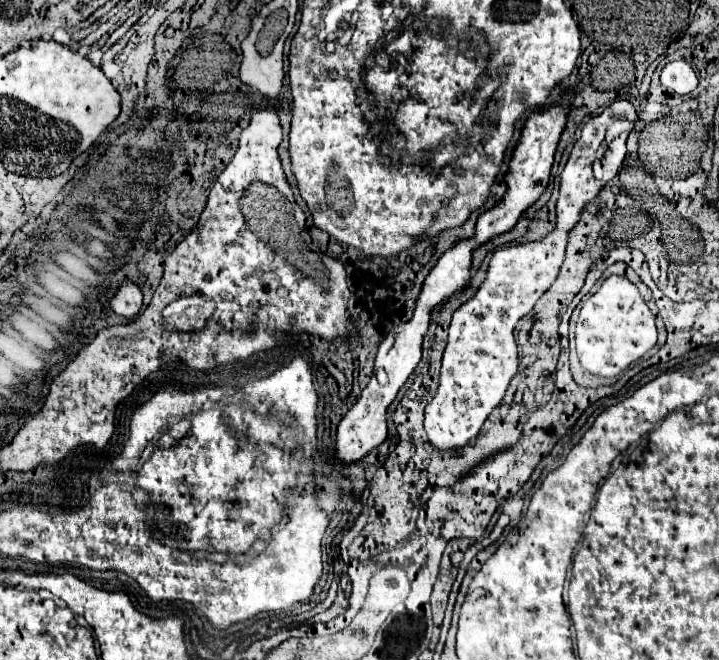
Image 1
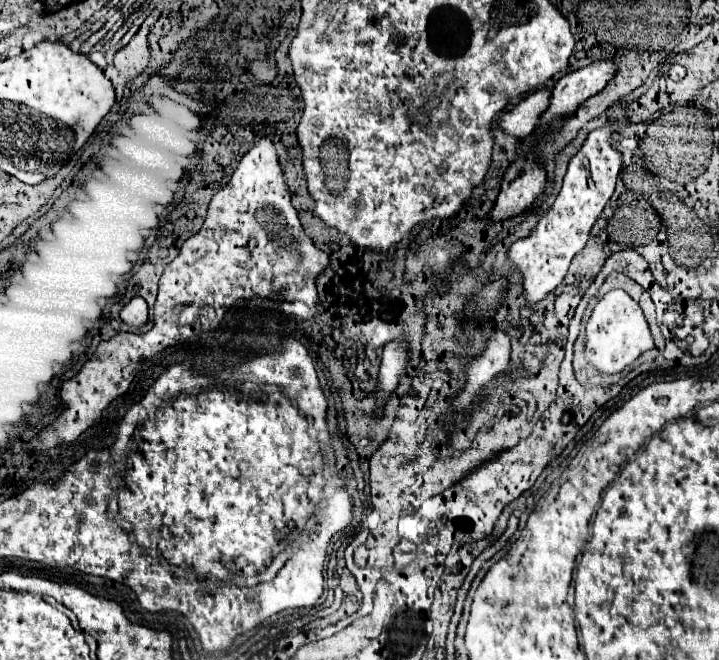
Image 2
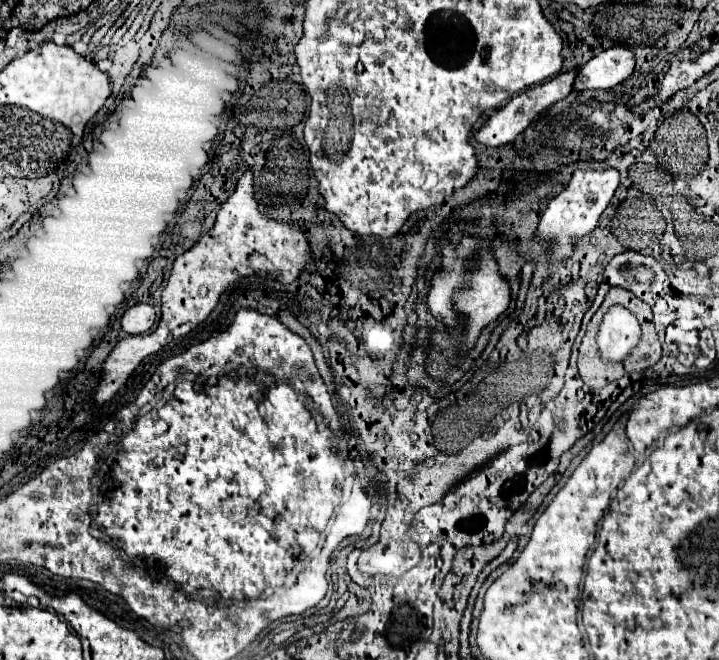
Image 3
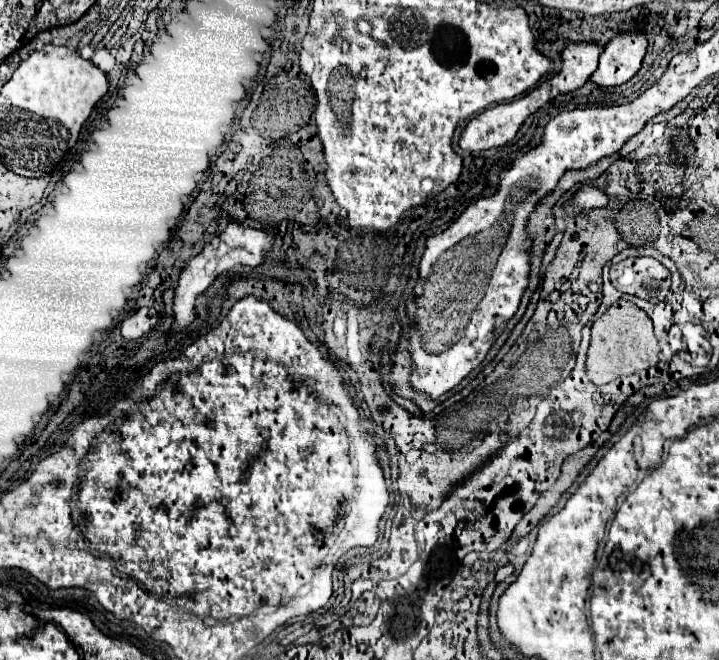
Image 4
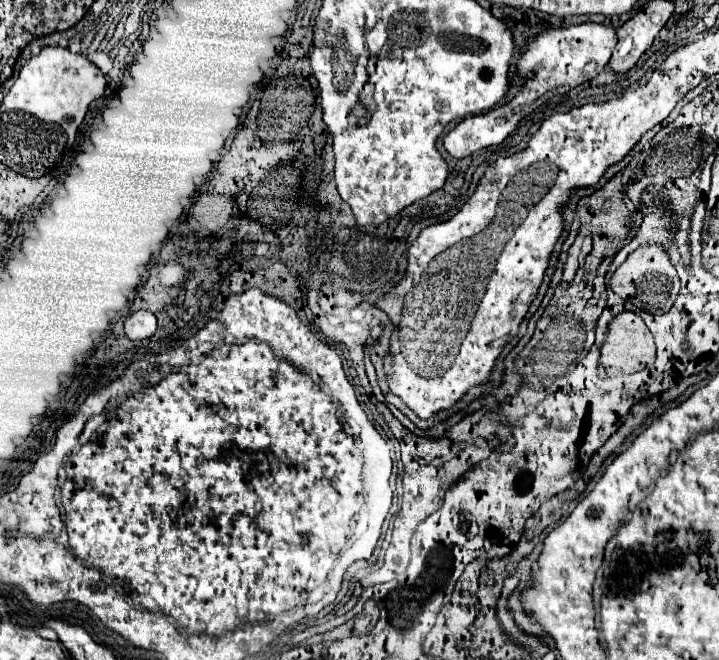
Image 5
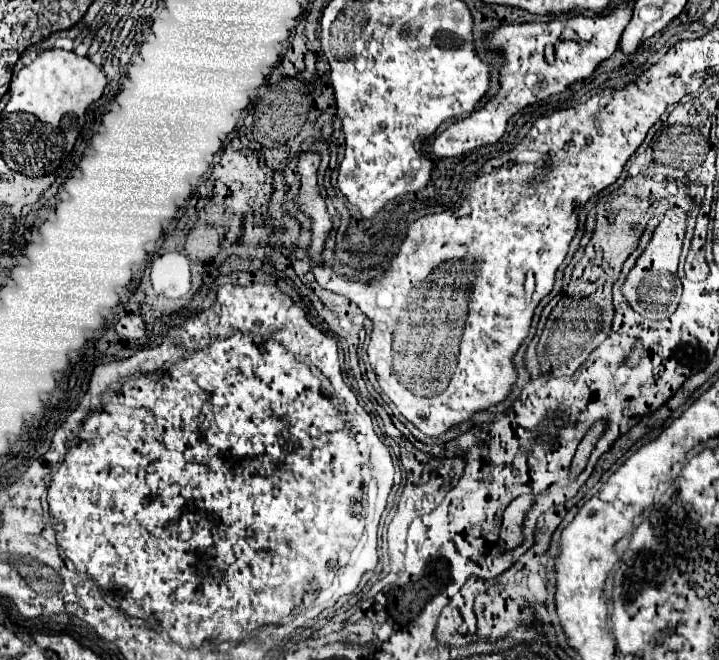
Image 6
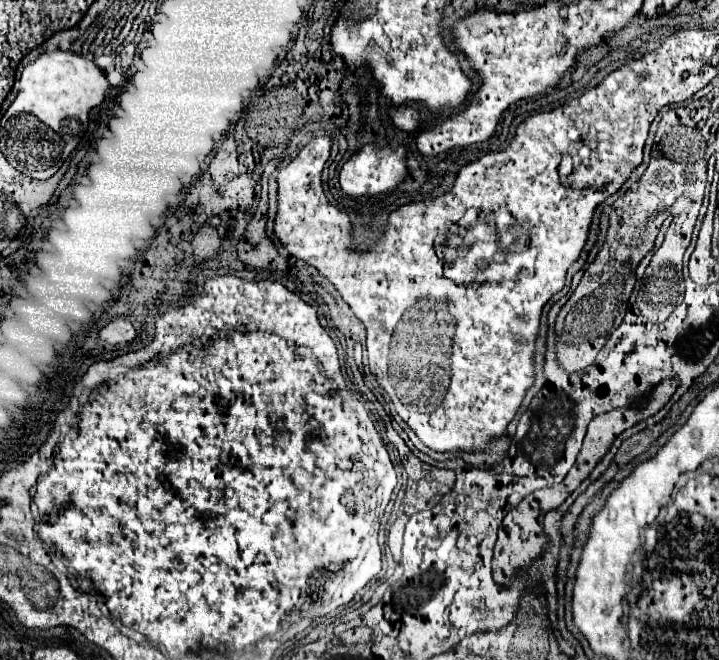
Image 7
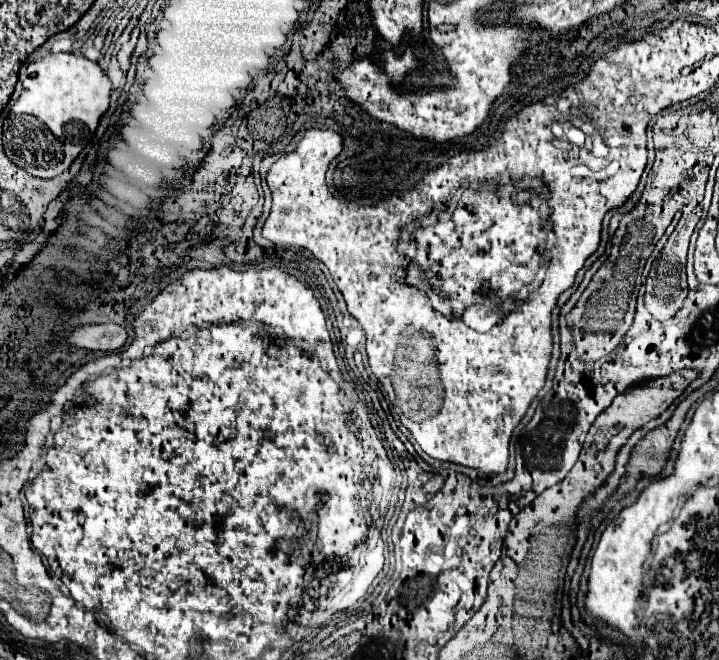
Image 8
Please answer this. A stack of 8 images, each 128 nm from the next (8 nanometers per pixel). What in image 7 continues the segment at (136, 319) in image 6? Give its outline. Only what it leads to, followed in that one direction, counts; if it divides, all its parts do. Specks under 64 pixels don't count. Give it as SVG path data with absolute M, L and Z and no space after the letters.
M116 318L112 322L108 322L100 332L98 332L100 340L110 344L110 346L118 346L118 344L128 344L136 338L136 330L134 326L124 320L124 318Z

